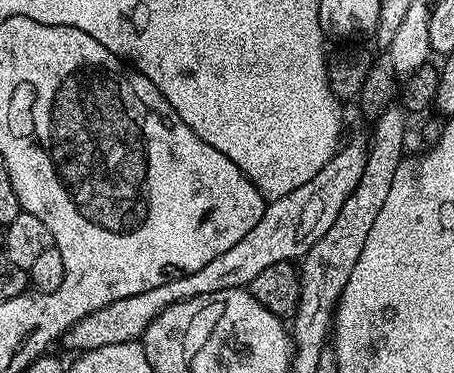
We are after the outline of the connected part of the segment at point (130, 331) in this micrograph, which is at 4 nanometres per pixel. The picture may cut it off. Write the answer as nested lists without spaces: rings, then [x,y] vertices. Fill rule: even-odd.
[[[353,136],[334,152],[333,157],[311,178],[311,182],[303,182],[299,190],[291,190],[291,194],[283,194],[283,198],[269,200],[265,213],[259,222],[231,250],[223,250],[216,258],[211,258],[207,266],[194,272],[182,272],[167,282],[147,290],[143,294],[135,294],[131,298],[123,298],[119,302],[111,302],[91,314],[87,318],[79,318],[75,326],[71,326],[62,334],[60,347],[70,348],[73,354],[90,352],[99,346],[115,346],[115,342],[140,341],[144,337],[147,326],[167,306],[183,302],[187,298],[199,298],[199,294],[215,294],[219,290],[248,289],[251,278],[256,278],[267,266],[275,266],[279,262],[300,261],[331,230],[331,222],[343,210],[343,202],[359,186],[359,178],[363,178],[363,166],[367,166],[369,140],[366,137]]]

